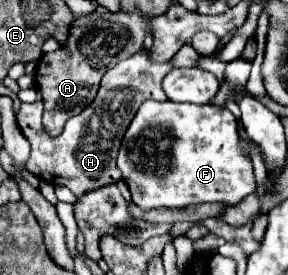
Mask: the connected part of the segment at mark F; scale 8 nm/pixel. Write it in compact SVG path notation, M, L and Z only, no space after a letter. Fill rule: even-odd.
M173 101L141 103L119 147L117 167L129 185L133 201L141 209L217 201L235 205L255 191L253 165L239 147L235 115L215 105Z

